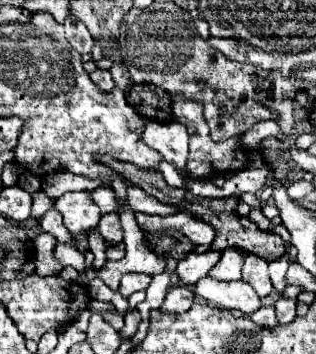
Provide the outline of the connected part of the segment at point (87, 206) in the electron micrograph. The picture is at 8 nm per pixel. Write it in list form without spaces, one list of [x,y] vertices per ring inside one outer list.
[[[64,193],[54,203],[60,203],[60,213],[70,233],[86,233],[100,221],[100,209],[86,193]]]

